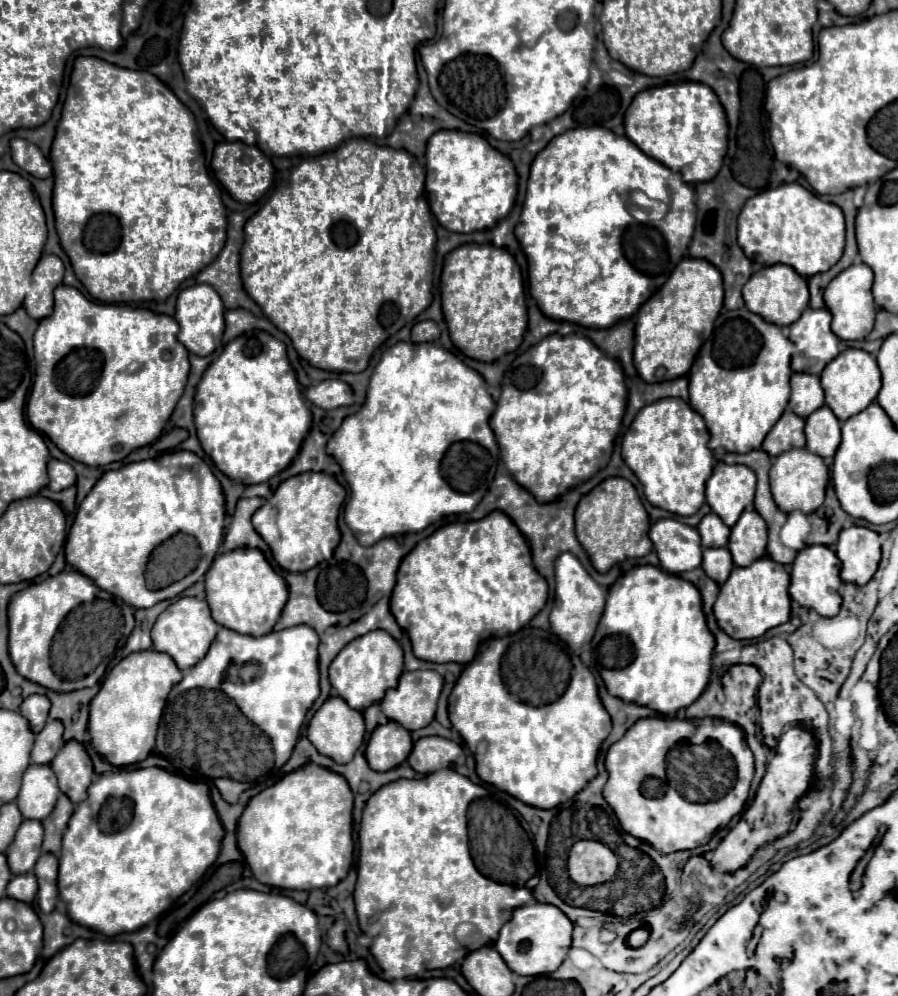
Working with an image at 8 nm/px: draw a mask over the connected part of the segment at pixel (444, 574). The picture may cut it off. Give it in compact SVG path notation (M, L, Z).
M492 512L476 522L446 524L430 538L418 542L398 568L398 582L392 590L390 612L394 614L398 626L410 636L416 658L426 662L468 664L476 656L482 640L518 632L544 608L546 598L548 584L534 570L524 536L506 514Z

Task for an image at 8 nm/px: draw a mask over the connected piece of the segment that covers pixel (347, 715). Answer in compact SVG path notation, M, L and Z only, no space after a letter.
M332 696L328 698L318 710L316 714L310 718L310 724L308 724L308 740L314 744L314 748L332 758L334 762L338 764L346 764L352 760L354 752L358 750L358 746L362 744L364 740L364 718L362 718L362 712L358 710L352 710L342 698L338 696Z

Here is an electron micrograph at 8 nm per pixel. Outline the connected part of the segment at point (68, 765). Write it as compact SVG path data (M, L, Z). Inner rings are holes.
M66 742L56 758L50 762L52 770L56 770L60 790L74 802L82 802L86 798L86 790L92 784L94 768L92 760L86 754L84 746L78 742Z

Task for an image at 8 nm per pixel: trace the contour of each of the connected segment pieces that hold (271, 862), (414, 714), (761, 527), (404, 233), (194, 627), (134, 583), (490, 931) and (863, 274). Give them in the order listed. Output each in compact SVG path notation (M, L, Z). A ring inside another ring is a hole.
M306 764L256 794L238 822L238 848L256 880L286 890L330 888L344 880L354 861L353 804L346 778L318 764Z
M414 670L414 672L404 672L400 676L400 682L396 688L388 690L384 700L380 702L382 712L388 720L398 722L406 730L420 730L428 726L434 720L436 714L436 702L442 690L442 676L434 670Z
M744 510L732 526L728 550L736 566L750 566L756 558L766 554L766 522L756 510Z
M350 138L340 148L332 152L324 152L320 156L310 156L302 164L298 164L286 182L282 182L268 202L246 222L244 232L246 240L240 252L240 272L246 294L262 308L268 320L288 334L296 352L308 360L312 366L328 370L328 372L362 372L374 350L384 344L392 334L396 334L402 326L414 320L422 310L432 304L432 278L434 261L434 218L424 198L424 168L416 162L416 158L406 150L396 150L390 146L378 146L366 138Z
M180 598L174 604L170 604L168 610L164 610L164 614L160 614L160 618L156 620L156 626L152 628L152 642L154 642L154 650L170 654L176 666L182 672L186 672L196 662L200 662L204 654L208 654L208 646L212 644L216 632L218 632L218 624L212 620L206 600Z
M172 452L172 454L162 454L154 460L132 462L120 470L108 470L78 506L76 520L66 540L66 562L74 570L80 570L84 576L92 578L92 582L98 588L116 594L120 600L128 602L130 606L150 608L162 600L178 596L182 590L198 582L200 576L210 568L210 562L214 560L222 544L224 516L226 510L224 510L224 494L220 482L212 474L210 466L194 452ZM176 530L188 530L188 534L192 534L198 540L202 548L202 560L197 568L180 582L174 582L164 590L156 590L156 592L148 590L144 584L144 572L151 553L162 540L168 538L168 534L176 534Z
M444 768L418 780L394 780L374 792L366 802L358 832L358 882L352 897L360 930L374 938L370 952L388 980L448 968L472 950L496 942L500 928L512 918L512 912L534 900L532 890L539 883L539 876L533 876L520 888L498 884L484 878L470 858L468 806L474 798L486 794L488 790L484 786L472 784L466 776Z
M852 264L826 286L824 302L826 302L826 308L832 312L832 332L840 340L864 340L870 334L874 326L874 316L876 316L876 306L870 290L872 282L874 282L874 272L870 266Z

